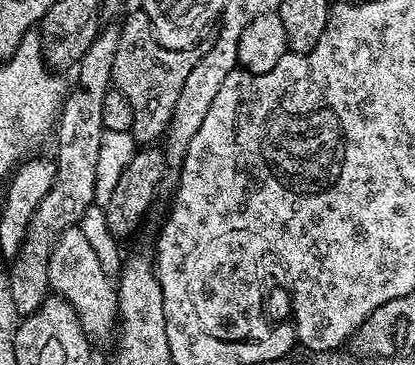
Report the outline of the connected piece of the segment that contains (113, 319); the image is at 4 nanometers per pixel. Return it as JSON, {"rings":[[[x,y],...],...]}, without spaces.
{"rings":[[[81,225],[70,226],[54,241],[48,256],[50,290],[72,304],[91,343],[109,343],[115,337],[118,325],[118,294],[115,283],[102,267],[102,258],[98,255],[97,248],[90,243],[89,236],[82,229]]]}

